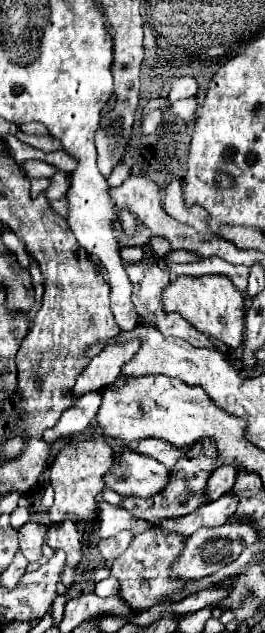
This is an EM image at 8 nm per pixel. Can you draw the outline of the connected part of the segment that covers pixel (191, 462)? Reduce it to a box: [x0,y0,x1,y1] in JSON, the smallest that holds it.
[122,442,218,524]

